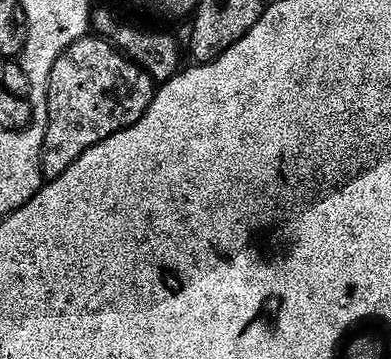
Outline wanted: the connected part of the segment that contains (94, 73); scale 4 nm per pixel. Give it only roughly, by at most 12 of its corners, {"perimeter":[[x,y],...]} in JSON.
{"perimeter":[[76,40],[48,80],[42,177],[132,128],[156,84],[112,42]]}

